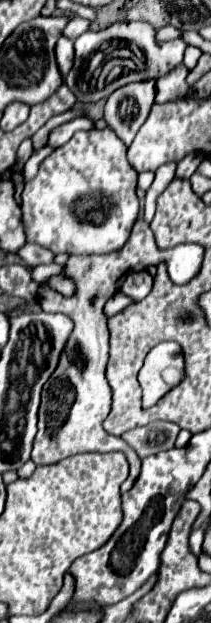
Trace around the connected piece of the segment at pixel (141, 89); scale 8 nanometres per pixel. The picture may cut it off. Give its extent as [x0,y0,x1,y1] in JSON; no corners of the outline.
[105,82,155,146]

